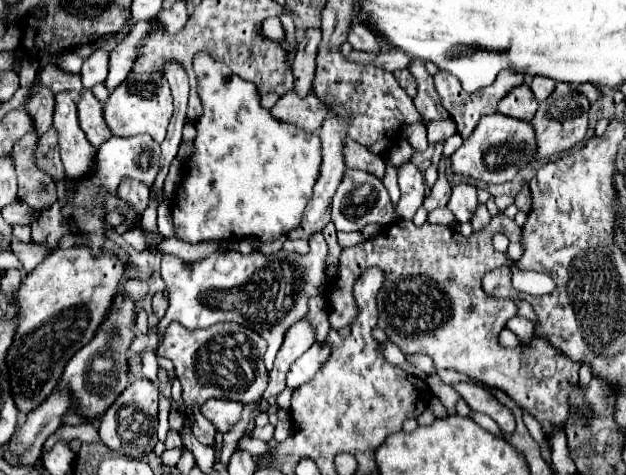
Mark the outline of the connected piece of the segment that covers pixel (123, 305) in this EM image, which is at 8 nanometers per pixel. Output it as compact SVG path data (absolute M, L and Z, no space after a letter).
M117 294L115 306L103 326L97 330L95 338L79 350L71 362L65 366L63 382L59 386L71 390L75 400L79 402L79 412L93 420L97 414L105 412L113 400L127 388L127 350L129 342L135 336L135 304L131 304L123 294Z

